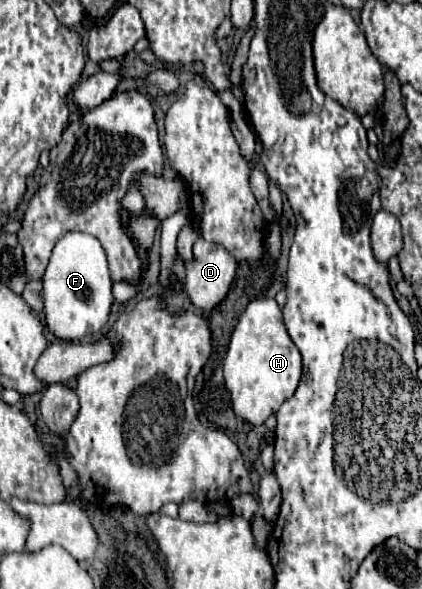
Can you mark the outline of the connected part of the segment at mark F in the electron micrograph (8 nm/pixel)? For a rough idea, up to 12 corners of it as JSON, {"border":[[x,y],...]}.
{"border":[[63,235],[43,277],[45,323],[85,341],[113,305],[95,237]]}

